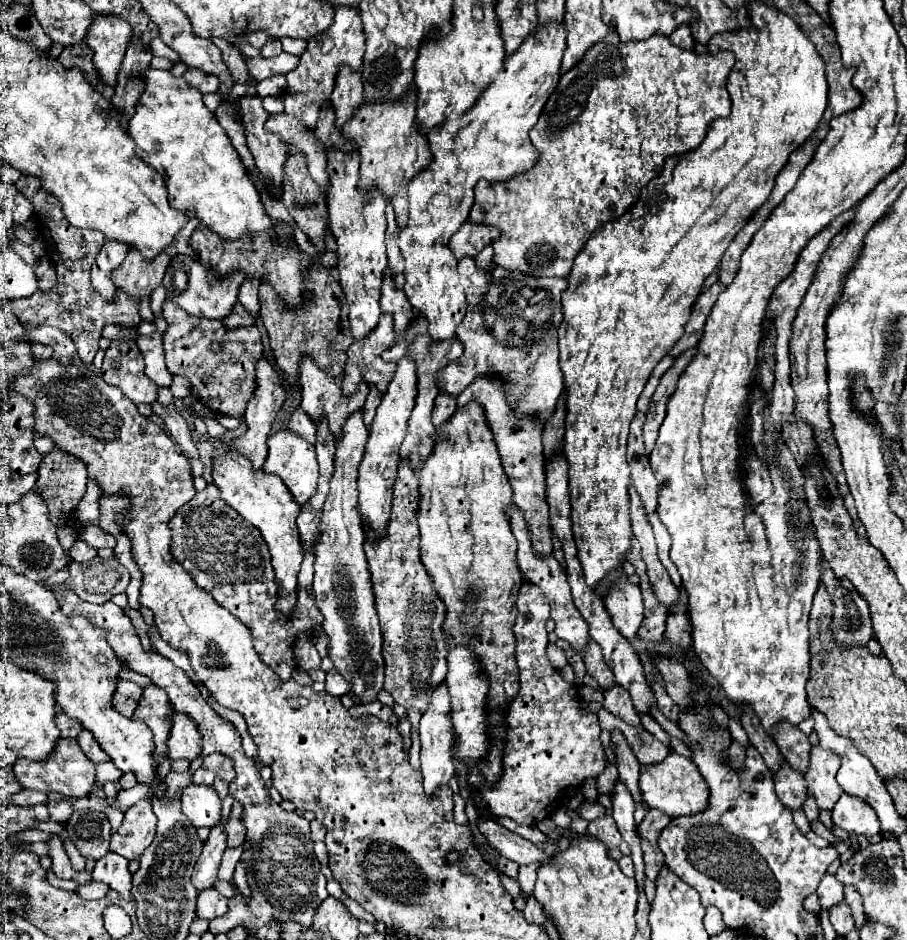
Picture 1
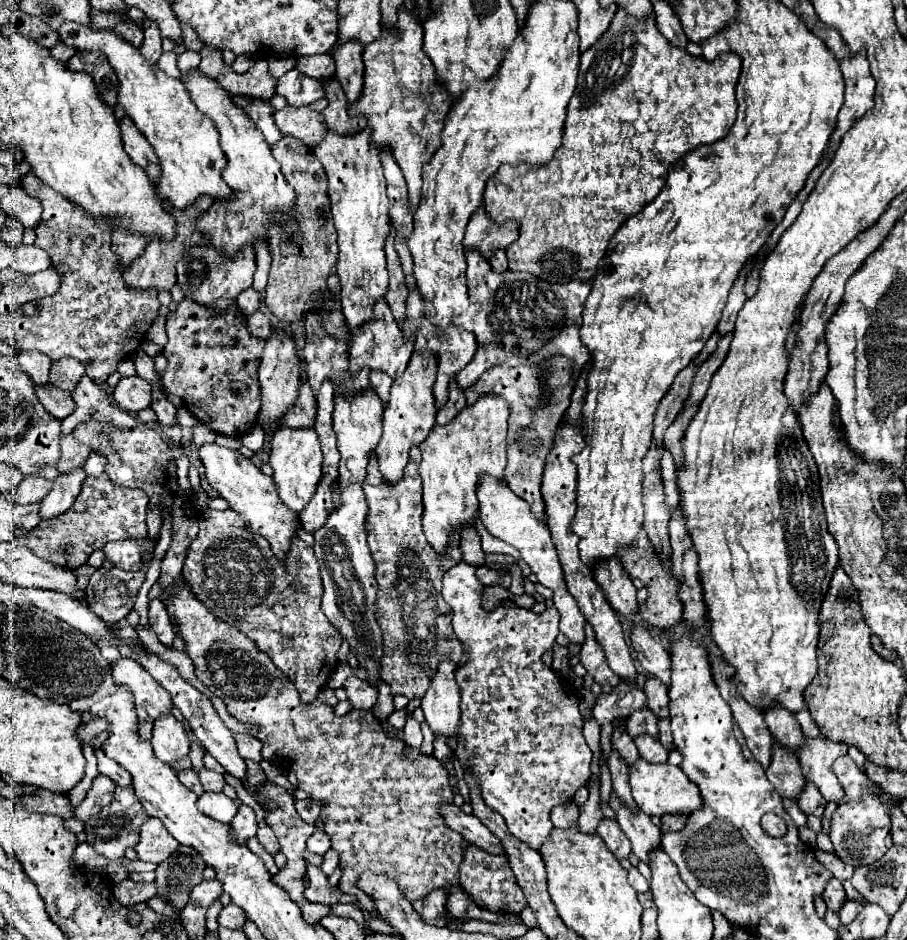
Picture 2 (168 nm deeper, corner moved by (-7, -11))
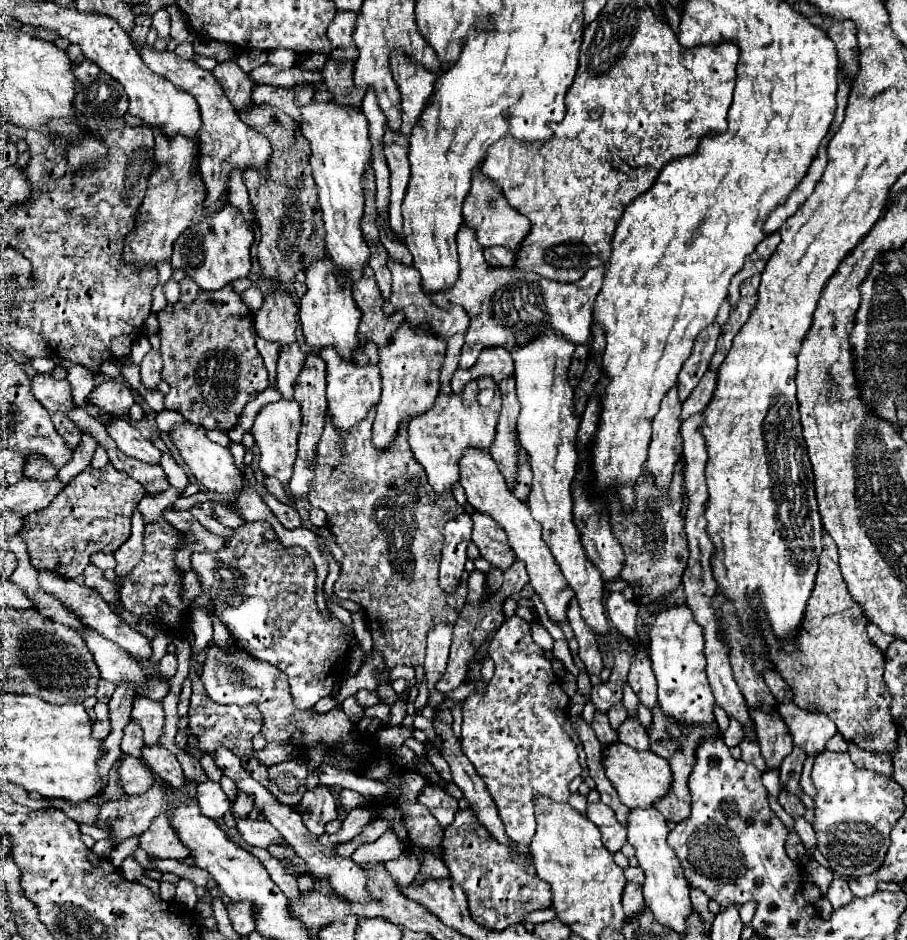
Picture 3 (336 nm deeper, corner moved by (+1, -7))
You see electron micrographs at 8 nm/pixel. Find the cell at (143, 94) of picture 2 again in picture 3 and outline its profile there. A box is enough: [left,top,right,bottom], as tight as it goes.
[17,2,203,146]

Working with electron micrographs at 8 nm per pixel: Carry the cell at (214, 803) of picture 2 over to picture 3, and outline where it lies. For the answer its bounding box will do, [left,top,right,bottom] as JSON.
[197,780,231,820]

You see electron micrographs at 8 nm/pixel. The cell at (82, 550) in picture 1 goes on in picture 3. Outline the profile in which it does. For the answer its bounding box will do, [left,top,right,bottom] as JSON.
[91,552,115,570]

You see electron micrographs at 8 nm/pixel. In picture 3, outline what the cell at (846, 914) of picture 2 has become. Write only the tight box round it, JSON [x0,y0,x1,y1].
[827,878,855,910]

